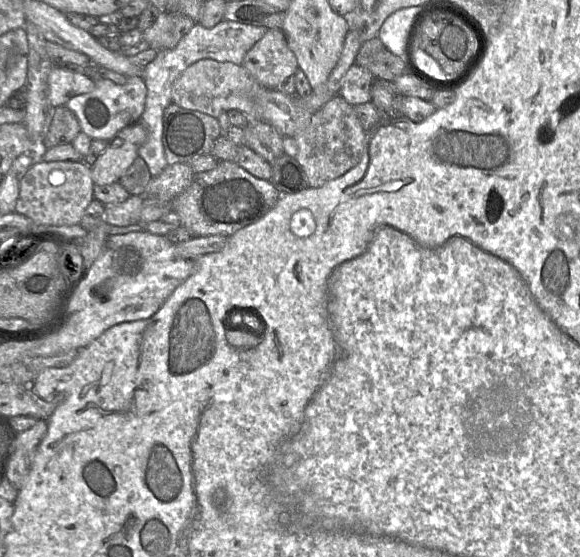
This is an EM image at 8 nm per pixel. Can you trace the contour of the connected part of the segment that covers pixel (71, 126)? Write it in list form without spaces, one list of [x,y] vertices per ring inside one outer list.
[[[49,104],[45,121],[45,147],[71,143],[81,131],[77,116],[65,105],[52,108]]]

